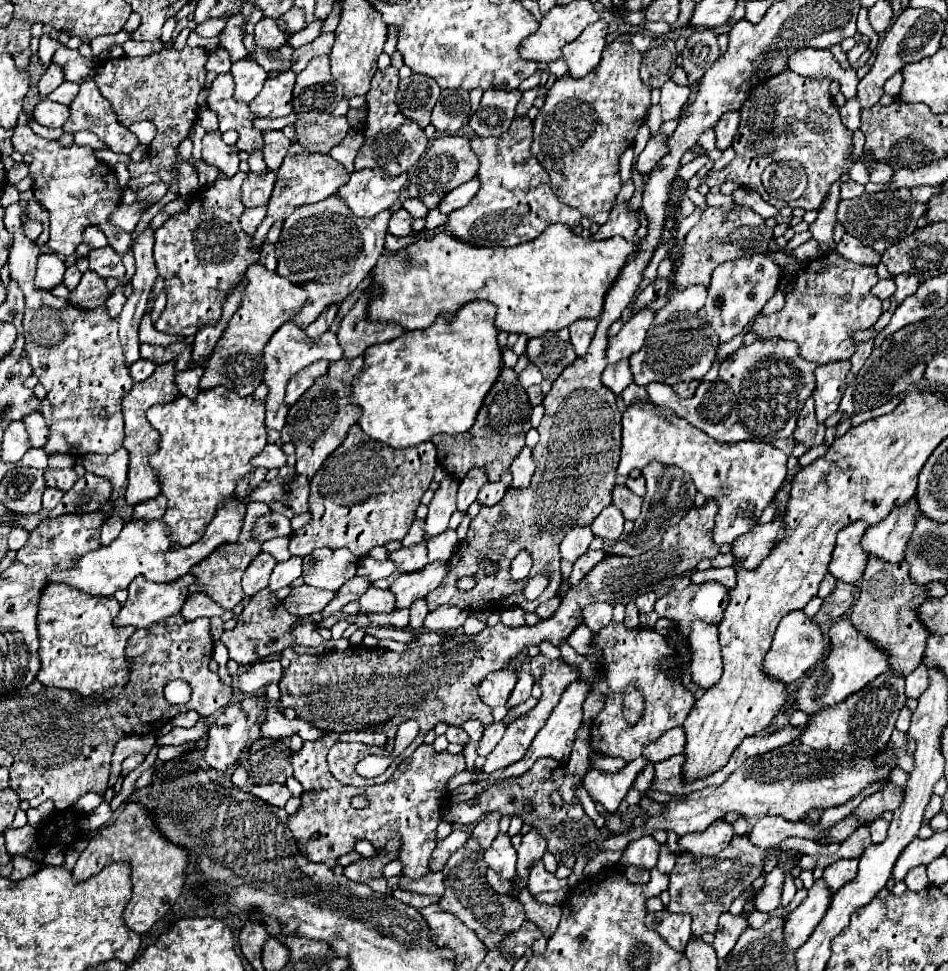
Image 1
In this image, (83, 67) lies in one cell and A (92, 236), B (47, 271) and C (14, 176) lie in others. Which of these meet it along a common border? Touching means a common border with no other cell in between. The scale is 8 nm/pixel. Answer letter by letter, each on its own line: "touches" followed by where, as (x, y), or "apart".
A: apart
B: apart
C: apart

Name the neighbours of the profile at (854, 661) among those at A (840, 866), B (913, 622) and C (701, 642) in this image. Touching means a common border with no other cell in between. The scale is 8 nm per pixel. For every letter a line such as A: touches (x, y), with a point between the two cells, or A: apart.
A: apart
B: touches (872, 639)
C: apart

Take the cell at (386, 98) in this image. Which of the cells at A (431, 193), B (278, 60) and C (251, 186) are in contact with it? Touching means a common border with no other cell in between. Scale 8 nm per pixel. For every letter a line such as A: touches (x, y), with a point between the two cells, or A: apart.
A: touches (417, 159)
B: apart
C: apart

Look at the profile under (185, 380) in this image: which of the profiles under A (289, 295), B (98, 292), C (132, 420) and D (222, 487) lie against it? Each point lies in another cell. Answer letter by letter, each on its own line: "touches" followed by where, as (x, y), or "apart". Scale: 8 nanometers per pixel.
A: touches (200, 377)
B: apart
C: touches (174, 384)
D: touches (189, 398)

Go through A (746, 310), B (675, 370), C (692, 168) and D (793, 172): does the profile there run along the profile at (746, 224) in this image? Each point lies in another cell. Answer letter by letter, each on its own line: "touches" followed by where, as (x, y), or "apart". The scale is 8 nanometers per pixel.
A: touches (731, 260)
B: touches (688, 286)
C: apart
D: apart

